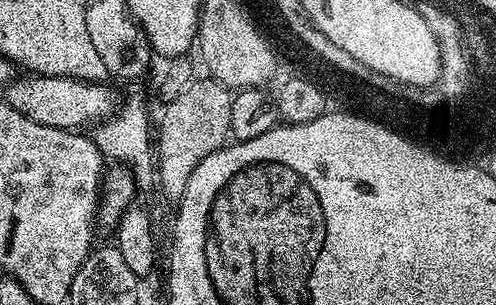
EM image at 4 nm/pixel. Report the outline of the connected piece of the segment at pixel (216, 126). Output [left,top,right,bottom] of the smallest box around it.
[154,76,233,200]

